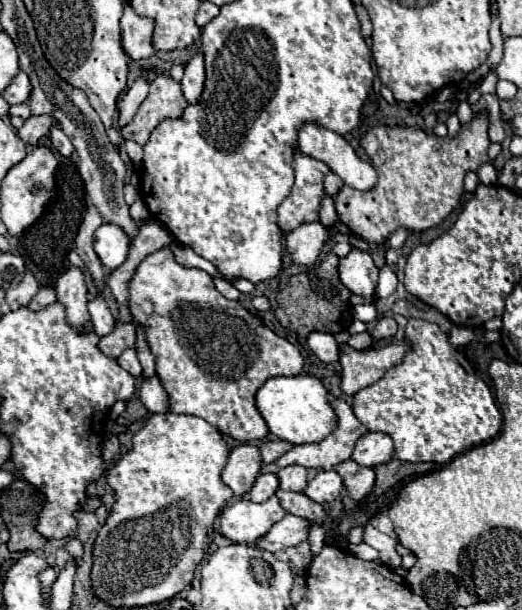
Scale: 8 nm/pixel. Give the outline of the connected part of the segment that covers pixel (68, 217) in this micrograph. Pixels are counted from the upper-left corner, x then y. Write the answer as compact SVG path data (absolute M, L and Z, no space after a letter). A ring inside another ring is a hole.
M69 162L61 164L55 174L55 196L45 206L43 216L33 222L17 240L19 240L19 256L25 260L27 270L39 280L39 284L55 284L57 276L67 268L67 254L75 246L77 228L81 224L81 216L85 210L85 186L77 172L77 168Z

